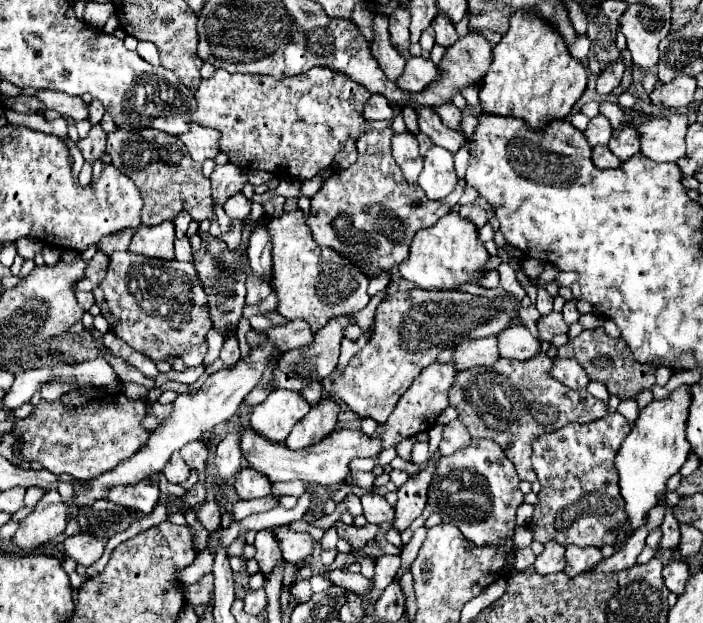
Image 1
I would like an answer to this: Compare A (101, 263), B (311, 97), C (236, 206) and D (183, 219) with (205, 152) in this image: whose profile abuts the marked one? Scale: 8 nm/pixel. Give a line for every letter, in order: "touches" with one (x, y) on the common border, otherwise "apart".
A: apart
B: touches (213, 129)
C: apart
D: apart

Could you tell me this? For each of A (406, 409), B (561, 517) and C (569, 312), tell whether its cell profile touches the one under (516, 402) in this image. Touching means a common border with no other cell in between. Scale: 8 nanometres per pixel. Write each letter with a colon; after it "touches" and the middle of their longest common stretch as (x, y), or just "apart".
A: touches (450, 388)
B: touches (554, 431)
C: apart

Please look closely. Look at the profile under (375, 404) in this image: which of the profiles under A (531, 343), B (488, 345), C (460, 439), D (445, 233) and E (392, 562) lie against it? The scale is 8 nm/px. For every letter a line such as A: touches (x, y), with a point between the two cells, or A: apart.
A: touches (504, 329)
B: touches (474, 339)
C: apart
D: touches (436, 290)
E: apart

